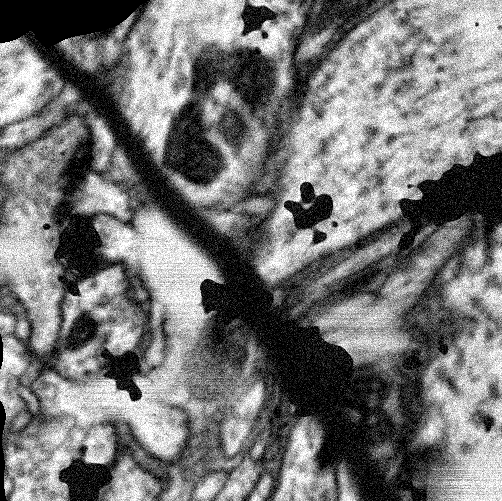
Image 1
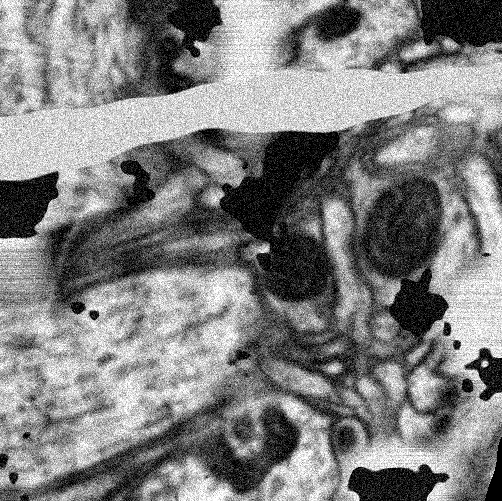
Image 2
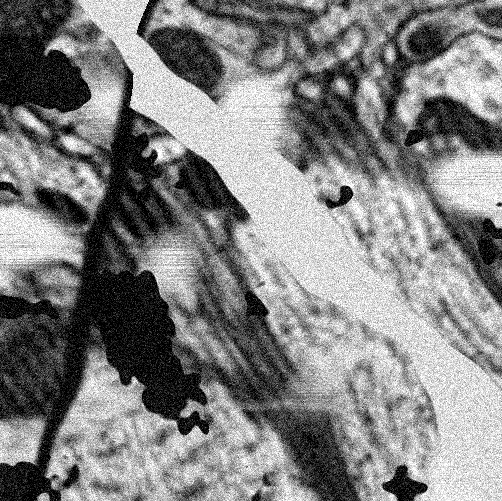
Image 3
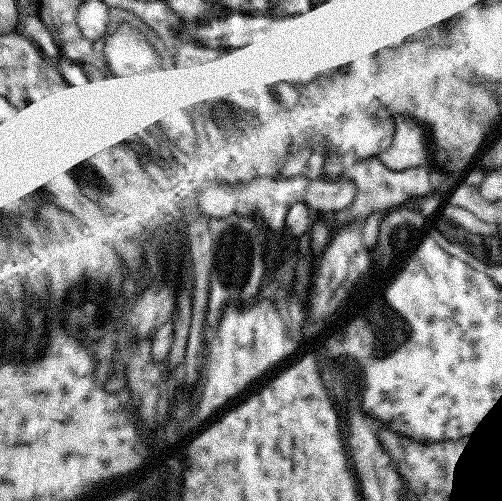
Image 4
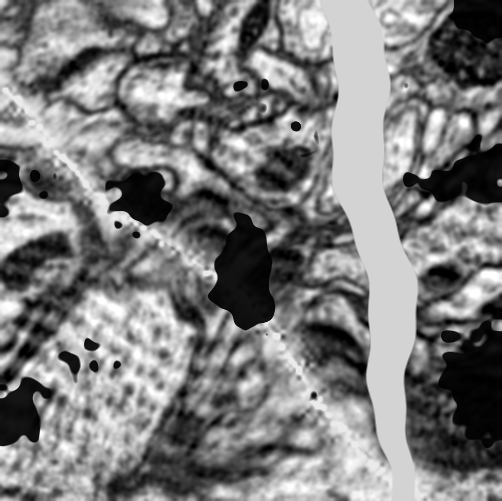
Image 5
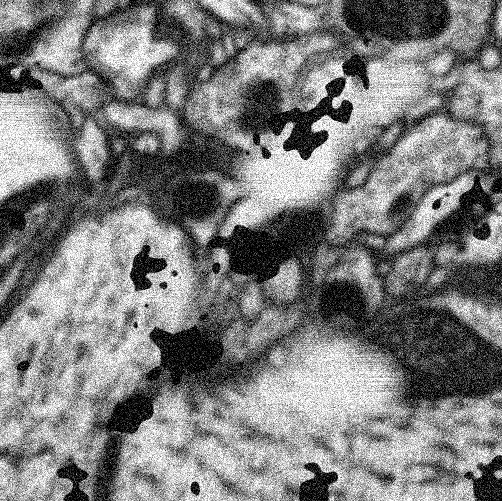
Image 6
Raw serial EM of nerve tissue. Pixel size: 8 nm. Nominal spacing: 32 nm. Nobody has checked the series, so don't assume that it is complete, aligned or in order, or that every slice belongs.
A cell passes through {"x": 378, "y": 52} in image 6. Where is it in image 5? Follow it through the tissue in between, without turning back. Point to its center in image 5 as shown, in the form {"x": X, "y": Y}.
{"x": 274, "y": 166}

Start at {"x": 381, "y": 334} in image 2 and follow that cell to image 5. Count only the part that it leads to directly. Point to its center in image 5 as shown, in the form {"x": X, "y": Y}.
{"x": 202, "y": 138}

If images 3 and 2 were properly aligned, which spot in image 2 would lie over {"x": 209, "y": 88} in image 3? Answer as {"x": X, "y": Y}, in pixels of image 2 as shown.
{"x": 367, "y": 248}

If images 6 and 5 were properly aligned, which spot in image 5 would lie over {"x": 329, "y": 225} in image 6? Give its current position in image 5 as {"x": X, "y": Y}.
{"x": 304, "y": 269}

